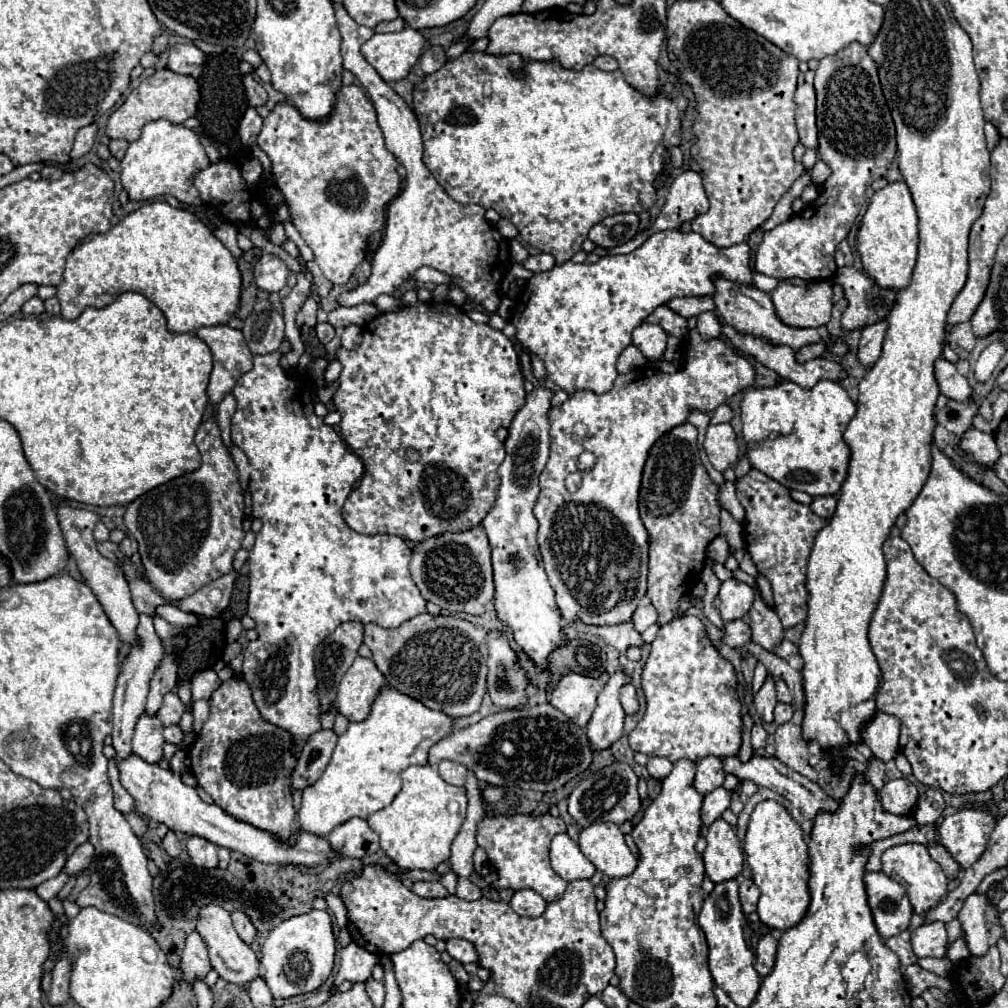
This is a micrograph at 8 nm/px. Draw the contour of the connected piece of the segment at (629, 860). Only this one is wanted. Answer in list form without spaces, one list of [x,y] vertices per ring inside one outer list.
[[[596,822],[584,828],[578,846],[582,854],[610,878],[630,876],[638,866],[638,860],[624,842],[624,834],[612,822]]]

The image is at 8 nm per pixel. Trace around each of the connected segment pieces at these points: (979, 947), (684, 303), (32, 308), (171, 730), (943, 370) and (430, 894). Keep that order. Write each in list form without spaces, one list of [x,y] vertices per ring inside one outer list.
[[[970,894],[958,914],[962,922],[968,948],[974,956],[986,954],[1000,938],[1004,938],[1004,928],[1000,924],[1000,912],[990,904],[988,894]]]
[[[688,296],[688,298],[672,298],[668,304],[668,308],[672,308],[674,312],[678,312],[684,318],[692,318],[692,316],[700,316],[702,312],[712,312],[714,300],[712,296]]]
[[[34,296],[22,306],[22,312],[26,316],[40,316],[40,314],[44,314],[44,302],[38,296]]]
[[[174,724],[174,726],[166,726],[166,728],[164,728],[164,738],[166,738],[166,742],[180,744],[180,742],[182,742],[182,736],[184,736],[184,732],[180,730],[178,724]]]
[[[938,358],[934,364],[934,374],[940,386],[940,394],[944,394],[946,398],[958,400],[958,402],[968,402],[970,400],[970,384],[966,380],[966,376],[958,374],[956,366],[944,358]]]
[[[432,880],[432,882],[416,882],[412,886],[412,892],[416,892],[422,898],[446,898],[448,896],[448,890],[438,880]]]

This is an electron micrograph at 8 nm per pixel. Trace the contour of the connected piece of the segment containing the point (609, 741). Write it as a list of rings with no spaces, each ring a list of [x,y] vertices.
[[[620,668],[608,678],[606,686],[598,694],[596,710],[586,728],[594,752],[610,748],[622,736],[626,714],[620,706],[620,690],[624,684],[630,684],[630,682],[632,682],[630,674]]]

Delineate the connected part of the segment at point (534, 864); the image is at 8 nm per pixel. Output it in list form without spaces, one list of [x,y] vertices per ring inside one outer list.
[[[496,814],[496,816],[484,816],[478,822],[476,842],[480,848],[486,850],[490,868],[496,872],[494,888],[496,890],[524,890],[530,888],[538,892],[546,902],[558,902],[564,896],[564,890],[568,886],[566,880],[562,880],[550,866],[548,858],[548,846],[556,834],[566,832],[564,820],[552,814]]]

